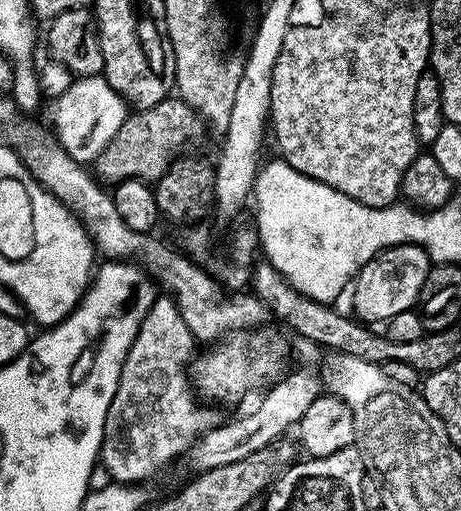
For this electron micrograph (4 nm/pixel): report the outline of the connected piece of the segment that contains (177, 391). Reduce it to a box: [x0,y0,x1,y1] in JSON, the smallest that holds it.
[100,297,211,484]

